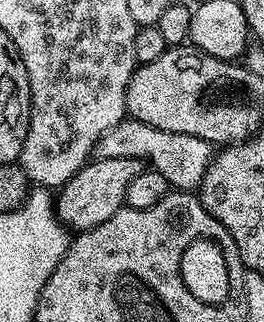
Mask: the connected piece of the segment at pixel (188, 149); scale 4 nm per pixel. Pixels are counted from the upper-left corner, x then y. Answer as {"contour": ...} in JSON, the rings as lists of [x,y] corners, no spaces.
{"contour":[[[126,117],[97,141],[94,155],[98,159],[110,157],[139,159],[151,170],[162,173],[169,188],[192,193],[199,188],[200,182],[208,172],[208,166],[212,164],[214,147],[202,137],[190,137],[190,133],[170,133],[166,129],[154,129],[154,125],[146,125],[142,121]]]}

